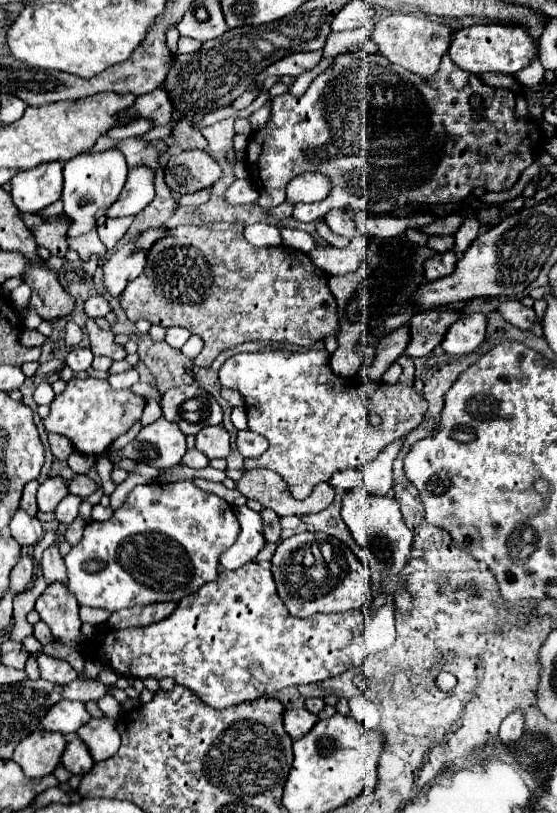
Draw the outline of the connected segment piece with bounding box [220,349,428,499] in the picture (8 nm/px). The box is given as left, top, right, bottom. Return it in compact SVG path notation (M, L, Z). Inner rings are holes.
M264 351L264 353L240 353L230 357L220 369L220 385L238 391L244 397L248 413L248 429L264 435L270 443L264 455L246 459L244 469L272 469L284 477L290 493L296 499L304 499L316 483L328 481L342 469L364 469L376 459L376 455L396 439L406 437L424 421L428 403L414 391L414 363L402 355L402 383L386 385L372 381L368 375L358 373L354 377L340 377L330 369L330 353L324 351Z

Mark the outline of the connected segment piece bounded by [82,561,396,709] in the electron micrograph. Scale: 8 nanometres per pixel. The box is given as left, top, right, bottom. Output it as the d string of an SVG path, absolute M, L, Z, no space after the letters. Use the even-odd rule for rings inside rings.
M250 561L246 565L242 565L240 569L236 571L222 571L218 575L216 581L212 583L206 583L204 587L200 587L196 593L184 597L176 611L164 619L164 621L158 621L154 623L152 627L142 627L142 629L124 629L124 631L106 631L104 635L96 635L94 641L88 641L88 645L84 643L82 647L82 653L84 657L94 657L98 659L98 647L100 647L100 655L106 659L106 663L110 663L120 675L132 675L132 677L156 677L156 679L162 679L162 677L172 677L176 683L192 689L206 705L210 707L216 707L216 709L224 709L224 707L230 707L230 705L236 705L236 703L244 703L244 701L256 701L264 695L270 695L274 691L280 691L284 687L292 687L292 685L302 685L302 683L318 683L318 681L324 681L324 679L330 679L330 677L336 677L336 675L342 675L344 671L352 669L352 667L360 667L362 661L364 661L364 651L366 649L372 649L372 651L382 651L382 649L388 649L392 643L394 643L394 611L390 607L390 603L386 603L384 607L372 611L370 615L364 615L362 611L344 611L344 613L336 613L336 615L312 615L312 617L294 617L290 615L290 611L284 607L282 599L278 597L276 593L276 585L274 585L274 579L272 579L272 573L264 567L260 567L256 561Z

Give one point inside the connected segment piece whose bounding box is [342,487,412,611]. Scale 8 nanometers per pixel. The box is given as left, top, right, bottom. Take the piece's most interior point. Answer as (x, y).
(376, 523)

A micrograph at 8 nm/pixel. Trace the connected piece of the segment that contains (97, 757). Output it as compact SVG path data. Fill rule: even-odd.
M108 717L90 719L88 725L80 727L78 737L88 747L94 763L110 759L112 755L116 755L120 747L120 735L116 731L116 721Z

